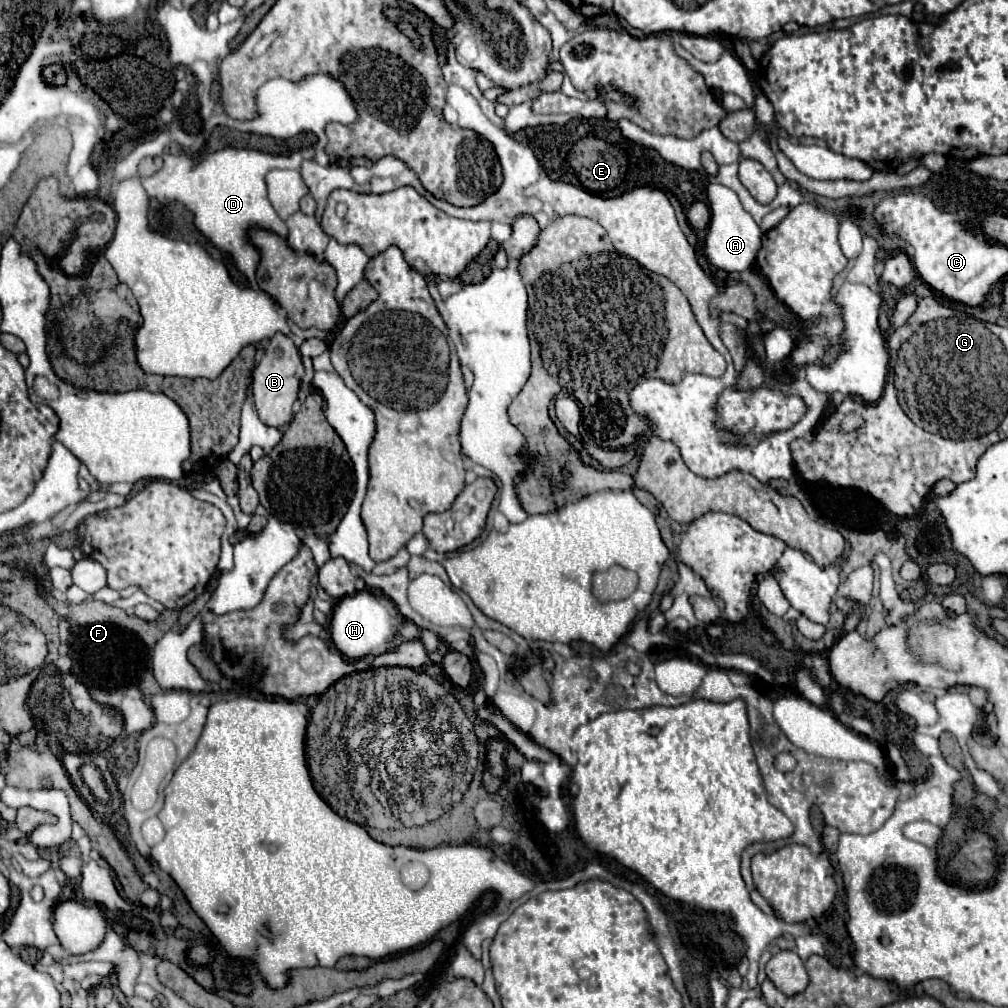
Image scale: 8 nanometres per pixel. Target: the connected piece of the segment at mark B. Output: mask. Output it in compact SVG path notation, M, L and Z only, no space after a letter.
M275 334L271 338L269 346L265 348L263 358L253 368L253 380L251 380L255 408L257 408L259 418L261 418L263 424L267 424L267 426L285 426L285 424L291 422L293 404L297 400L301 376L303 376L303 362L301 362L297 346L285 334Z

